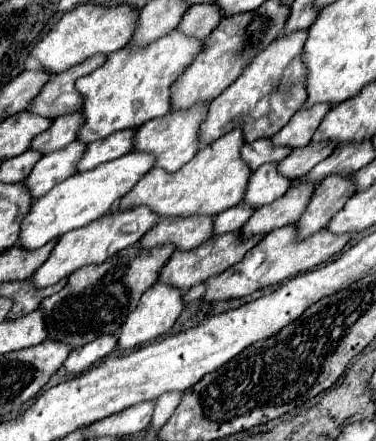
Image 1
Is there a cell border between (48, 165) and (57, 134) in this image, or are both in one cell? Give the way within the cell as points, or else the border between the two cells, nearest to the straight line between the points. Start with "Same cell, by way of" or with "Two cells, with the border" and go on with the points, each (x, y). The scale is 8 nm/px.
Two cells, with the border (43, 155), (53, 153), (54, 151), (58, 151), (58, 149), (64, 149), (64, 147), (68, 146), (70, 143), (72, 143), (72, 141), (77, 140)

